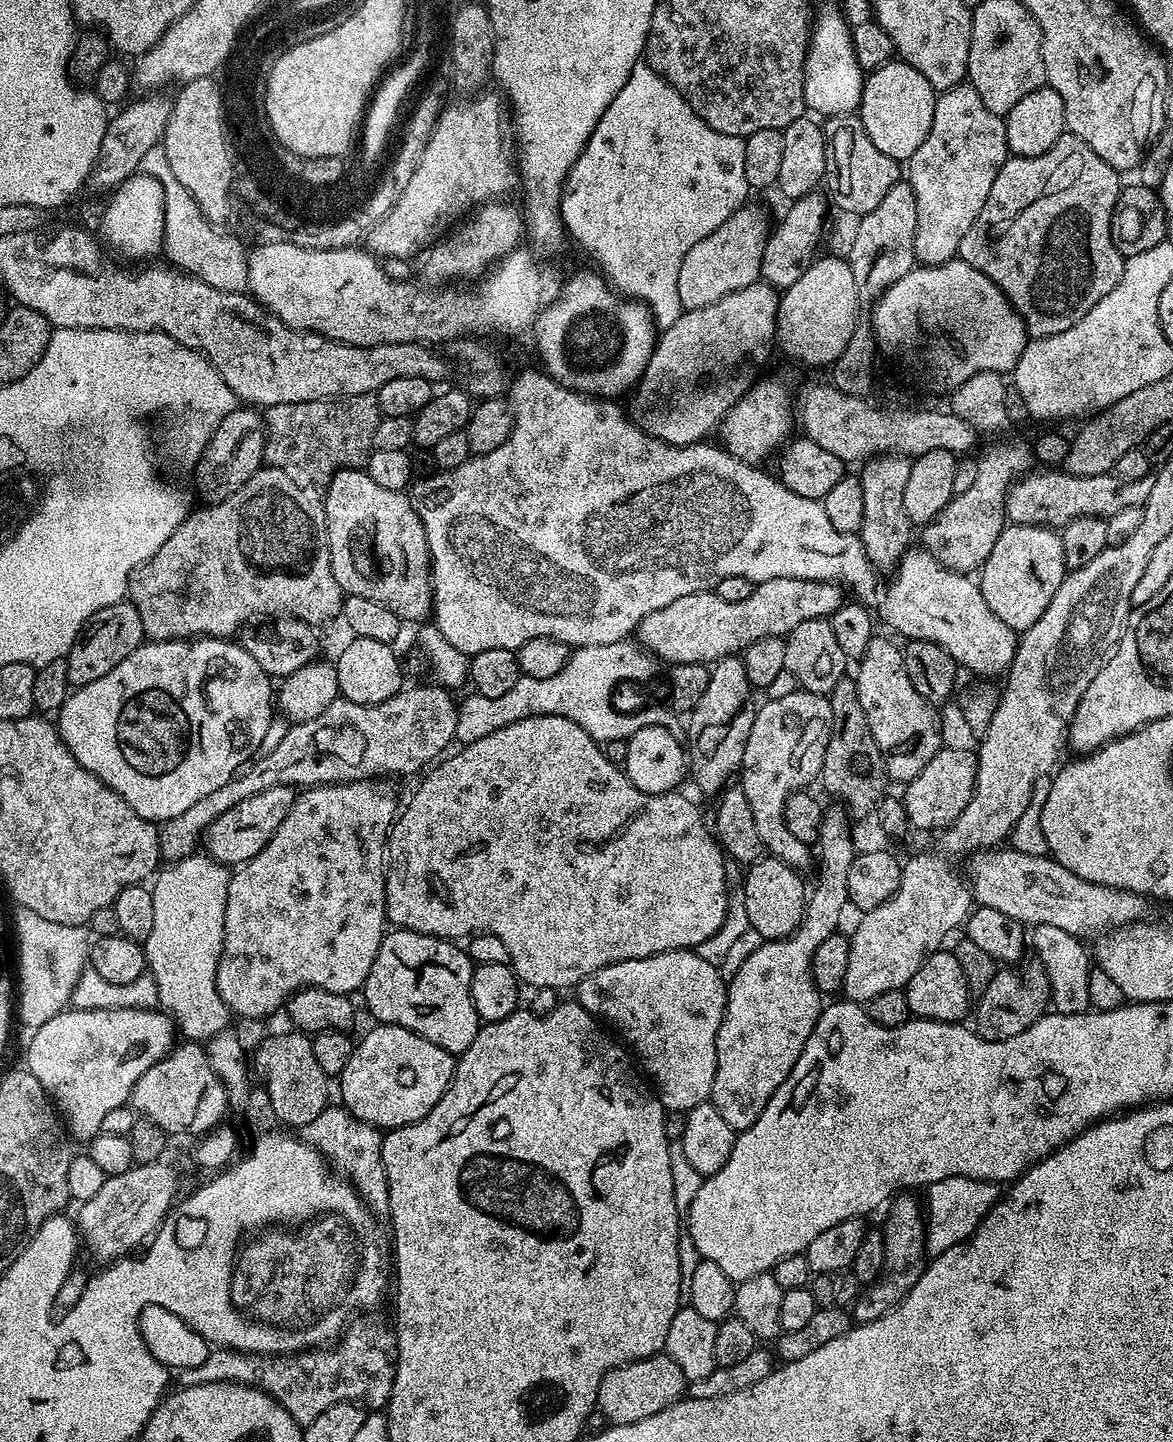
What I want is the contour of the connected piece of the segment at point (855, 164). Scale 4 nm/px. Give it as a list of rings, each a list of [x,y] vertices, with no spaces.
[[[859,115],[830,116],[823,121],[822,127],[826,142],[827,195],[842,211],[853,212],[856,218],[864,216],[886,198],[890,186],[901,183],[901,161],[890,158],[890,154],[882,154],[882,150],[870,142],[870,134],[866,134],[866,126],[862,126]]]

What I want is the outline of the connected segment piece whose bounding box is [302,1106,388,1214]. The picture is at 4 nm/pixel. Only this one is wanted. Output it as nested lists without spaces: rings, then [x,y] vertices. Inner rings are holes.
[[[329,1106],[302,1130],[304,1143],[311,1144],[347,1183],[355,1188],[373,1214],[388,1210],[388,1183],[382,1166],[382,1132],[354,1118],[343,1106]]]

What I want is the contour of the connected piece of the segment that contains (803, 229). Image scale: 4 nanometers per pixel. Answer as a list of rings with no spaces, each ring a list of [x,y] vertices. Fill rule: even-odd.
[[[817,190],[791,201],[787,207],[788,213],[769,231],[768,241],[762,250],[760,280],[777,290],[794,286],[794,282],[798,282],[798,278],[802,278],[813,260],[817,259],[816,247],[824,236],[824,219],[828,216],[830,200],[823,191]]]

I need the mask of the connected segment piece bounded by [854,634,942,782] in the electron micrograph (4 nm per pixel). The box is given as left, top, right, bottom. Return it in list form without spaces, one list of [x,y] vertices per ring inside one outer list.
[[[880,634],[873,635],[858,667],[860,669],[854,673],[858,702],[862,702],[866,722],[870,722],[870,734],[874,734],[874,742],[878,742],[889,781],[907,782],[918,778],[918,774],[926,770],[926,762],[930,762],[942,747],[937,709],[914,690],[914,682],[910,682],[910,674],[906,674],[904,649],[899,643],[896,645]]]

